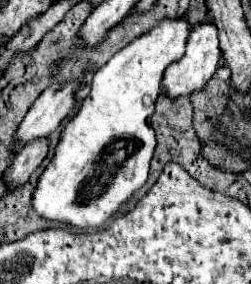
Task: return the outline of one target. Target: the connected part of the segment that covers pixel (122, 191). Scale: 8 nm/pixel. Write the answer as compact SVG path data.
M165 17L117 51L93 75L91 93L61 133L57 153L33 193L33 207L41 217L81 229L103 227L145 185L155 149L151 115L161 93L161 79L165 69L183 57L189 33L187 17Z

